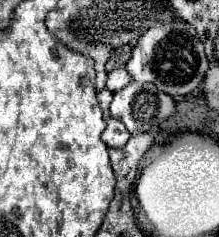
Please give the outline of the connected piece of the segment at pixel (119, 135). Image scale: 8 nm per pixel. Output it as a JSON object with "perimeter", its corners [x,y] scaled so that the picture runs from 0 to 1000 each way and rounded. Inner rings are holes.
{"perimeter":[[[502,494],[502,502],[493,502],[493,527],[484,527],[475,561],[466,561],[466,595],[475,595],[493,620],[557,629],[557,620],[575,612],[584,578],[594,578],[594,561],[575,553],[566,519],[548,519],[548,511],[530,511],[530,502]]]}

